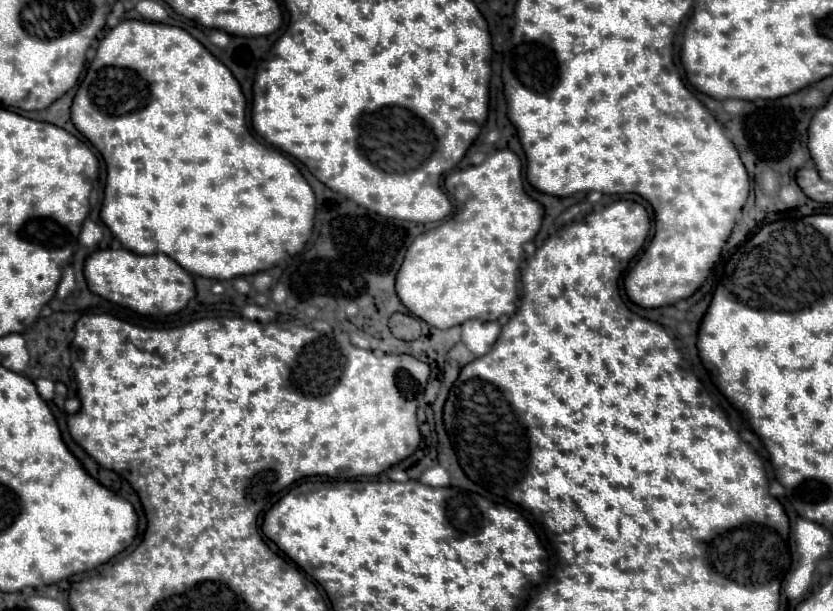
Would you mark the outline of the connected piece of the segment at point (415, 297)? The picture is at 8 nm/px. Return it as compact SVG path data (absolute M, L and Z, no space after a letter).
M499 150L495 154L491 154L483 164L479 166L467 166L467 168L461 168L461 170L453 170L445 176L445 188L447 192L453 196L455 200L455 212L451 218L447 218L441 226L437 228L431 228L423 234L419 234L407 248L407 254L405 254L405 260L397 272L397 278L395 278L395 292L399 296L399 300L403 302L403 306L417 318L425 320L429 326L433 328L451 328L451 326L459 326L467 320L497 320L501 318L503 314L513 314L515 312L515 300L517 300L517 268L523 260L523 244L533 240L535 234L539 232L541 228L541 218L543 218L543 206L535 200L531 200L525 190L523 190L523 184L521 184L521 160L517 158L517 154L513 154L511 150Z

